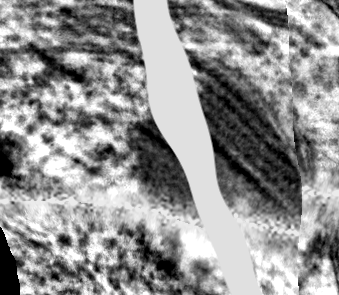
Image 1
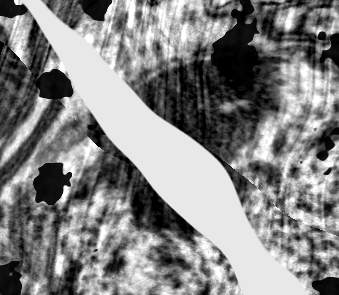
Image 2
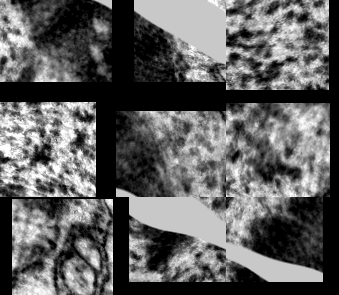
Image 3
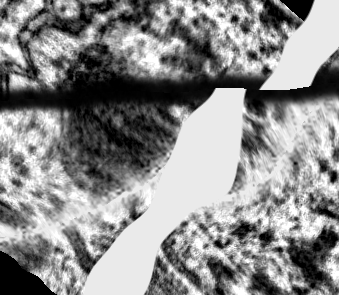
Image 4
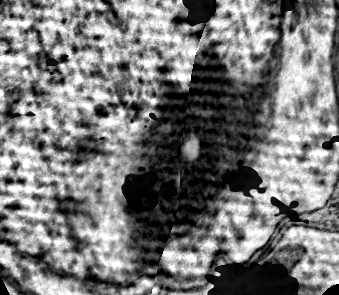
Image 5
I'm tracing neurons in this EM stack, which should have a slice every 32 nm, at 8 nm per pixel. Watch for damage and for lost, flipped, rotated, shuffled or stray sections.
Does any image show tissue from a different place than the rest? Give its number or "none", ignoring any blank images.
none

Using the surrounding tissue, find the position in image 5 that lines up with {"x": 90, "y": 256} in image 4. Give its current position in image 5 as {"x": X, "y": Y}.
{"x": 335, "y": 13}

